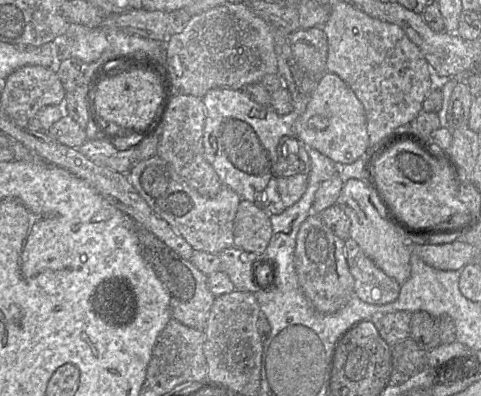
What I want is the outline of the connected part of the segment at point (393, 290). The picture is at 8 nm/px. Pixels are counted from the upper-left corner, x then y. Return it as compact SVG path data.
M349 237L344 249L358 298L373 305L384 305L398 298L401 284L378 268L356 241Z

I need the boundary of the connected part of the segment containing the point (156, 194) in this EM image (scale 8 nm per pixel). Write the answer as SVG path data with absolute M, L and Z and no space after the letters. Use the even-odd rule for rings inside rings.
M158 155L136 162L125 175L155 215L168 223L168 225L180 234L194 251L219 254L224 249L234 246L234 219L241 197L231 188L222 186L215 196L205 197L191 188L178 175L173 166Z

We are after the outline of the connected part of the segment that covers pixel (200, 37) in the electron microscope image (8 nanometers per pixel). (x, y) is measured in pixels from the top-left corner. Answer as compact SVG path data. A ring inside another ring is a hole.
M246 3L224 4L214 7L201 14L190 18L183 30L172 35L166 42L166 67L173 85L174 91L179 94L192 95L202 98L207 91L213 88L226 88L241 90L247 84L259 83L267 74L277 74L277 57L274 51L274 39L270 26L261 18L257 17Z

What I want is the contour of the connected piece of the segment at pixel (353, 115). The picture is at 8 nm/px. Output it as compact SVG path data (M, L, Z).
M325 72L318 77L304 113L288 121L305 146L316 149L337 165L353 163L366 154L369 147L364 107L351 88L334 73Z

